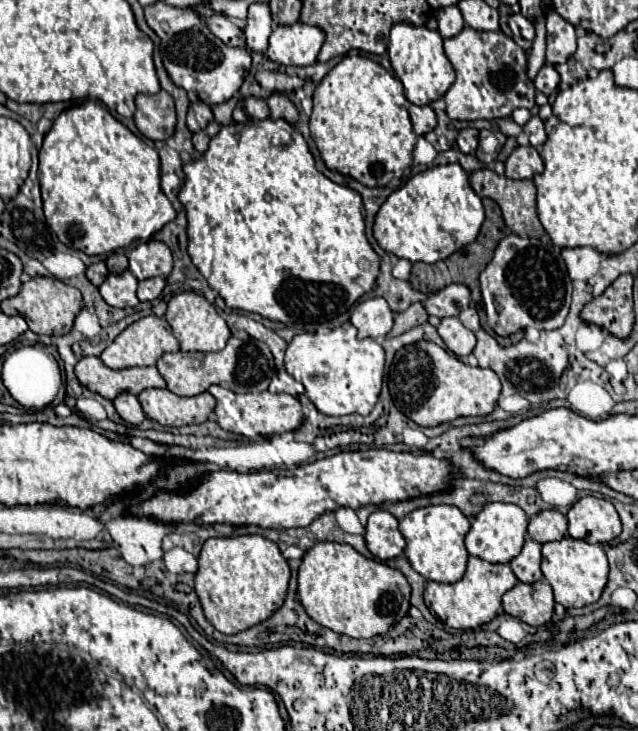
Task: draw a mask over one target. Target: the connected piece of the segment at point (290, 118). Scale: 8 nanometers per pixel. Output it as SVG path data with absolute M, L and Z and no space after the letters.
M279 92L271 94L271 96L267 98L267 106L269 106L269 110L271 110L271 118L275 118L275 120L283 118L283 120L295 124L297 118L299 118L297 108L293 106L293 102L291 102L285 94L279 94Z

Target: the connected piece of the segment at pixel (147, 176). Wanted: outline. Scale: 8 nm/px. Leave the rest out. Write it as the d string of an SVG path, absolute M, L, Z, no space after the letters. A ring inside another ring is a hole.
M93 100L71 106L55 118L53 128L45 134L39 150L39 182L43 212L51 230L65 246L89 256L109 254L135 240L147 242L167 222L175 220L175 210L159 186L157 150L135 136L125 124L115 120L107 108Z

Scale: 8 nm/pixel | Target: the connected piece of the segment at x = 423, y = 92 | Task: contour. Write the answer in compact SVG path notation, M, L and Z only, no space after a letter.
M395 24L391 28L387 54L391 60L391 68L395 76L403 82L405 96L411 104L417 104L417 106L431 104L439 100L455 82L455 70L443 52L443 38L435 30L429 30L425 26Z

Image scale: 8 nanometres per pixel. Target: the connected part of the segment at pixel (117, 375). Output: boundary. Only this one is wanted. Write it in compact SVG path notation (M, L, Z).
M85 356L77 362L75 374L79 382L107 400L115 400L121 392L139 394L147 388L165 388L165 380L155 366L111 370L97 356Z

